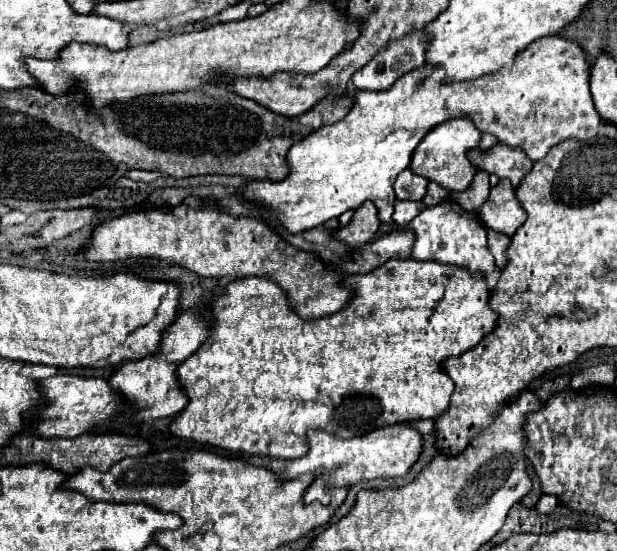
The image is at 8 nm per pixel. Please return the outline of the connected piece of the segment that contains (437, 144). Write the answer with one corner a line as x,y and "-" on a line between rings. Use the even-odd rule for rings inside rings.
471,118
443,122
441,126
437,126
437,130
431,130
421,140
421,146
413,154
411,166
413,170
417,170
417,174
425,174
425,178
437,182
439,186
453,192
463,192
473,184
473,176
477,172
467,154
479,148
479,142
481,142
481,132
475,128

